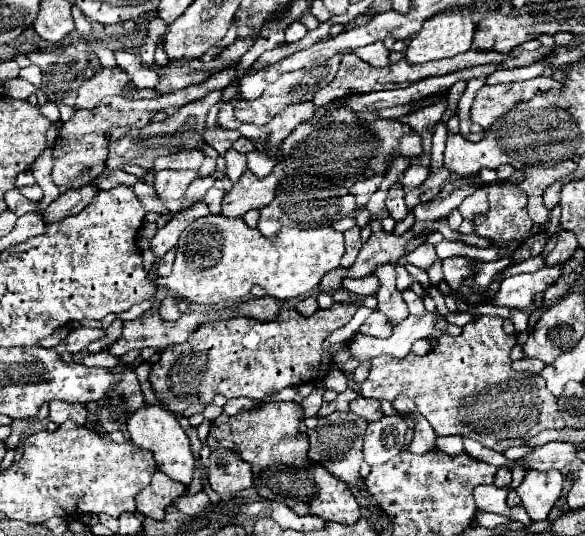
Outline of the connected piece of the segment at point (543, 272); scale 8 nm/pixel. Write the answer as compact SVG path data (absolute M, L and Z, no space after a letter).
M543 267L535 273L527 275L513 275L501 281L501 287L493 297L485 297L481 303L493 305L507 305L515 309L525 309L533 301L533 295L543 293L549 285L553 285L561 275L561 267Z

